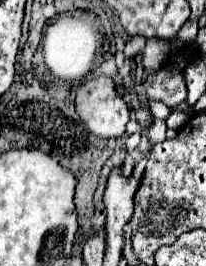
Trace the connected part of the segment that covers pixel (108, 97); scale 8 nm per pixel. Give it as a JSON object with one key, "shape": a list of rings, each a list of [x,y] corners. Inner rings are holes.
{"shape":[[[108,76],[90,78],[78,88],[76,112],[102,138],[120,138],[130,120],[130,108]]]}

